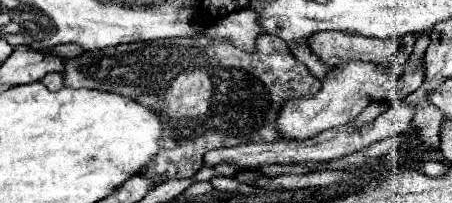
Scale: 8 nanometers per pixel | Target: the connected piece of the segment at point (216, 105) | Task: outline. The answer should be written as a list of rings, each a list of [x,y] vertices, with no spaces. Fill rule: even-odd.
[[[268,33],[256,39],[256,53],[244,53],[242,49],[236,49],[228,41],[210,41],[206,37],[190,37],[190,39],[178,37],[178,39],[124,43],[68,59],[64,79],[66,85],[72,89],[86,87],[108,93],[120,93],[156,111],[160,123],[164,123],[164,137],[160,139],[162,153],[158,153],[142,169],[146,171],[148,177],[156,173],[150,179],[154,185],[170,177],[194,177],[204,163],[204,153],[210,149],[232,147],[252,141],[282,139],[280,133],[276,133],[276,117],[280,113],[280,105],[284,105],[284,101],[290,101],[292,97],[318,93],[320,89],[320,81],[316,81],[308,73],[308,69],[292,57],[288,45],[280,37]]]

